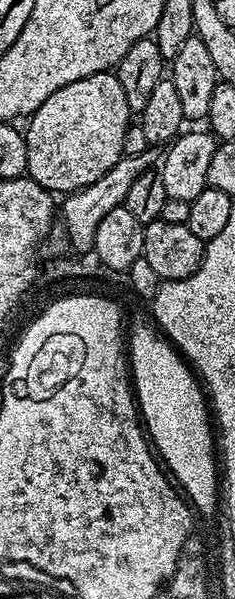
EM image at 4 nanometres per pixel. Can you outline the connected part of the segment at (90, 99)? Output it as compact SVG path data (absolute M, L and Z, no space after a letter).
M101 71L92 77L84 77L80 81L72 81L72 85L64 85L64 89L56 89L36 113L29 116L26 137L26 175L34 179L51 193L69 193L79 191L92 181L100 181L112 165L122 158L124 133L132 125L132 112L128 101L124 101L124 89L120 85L117 74Z

